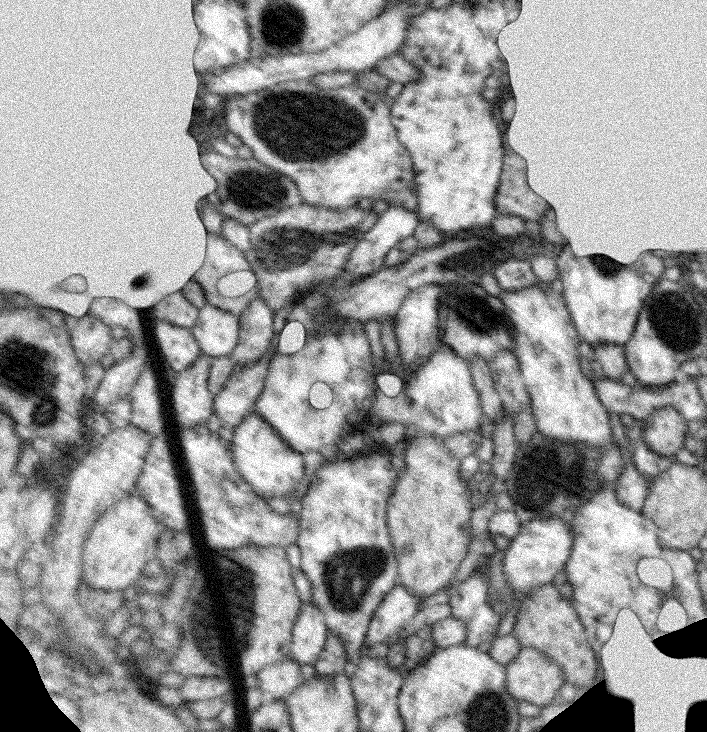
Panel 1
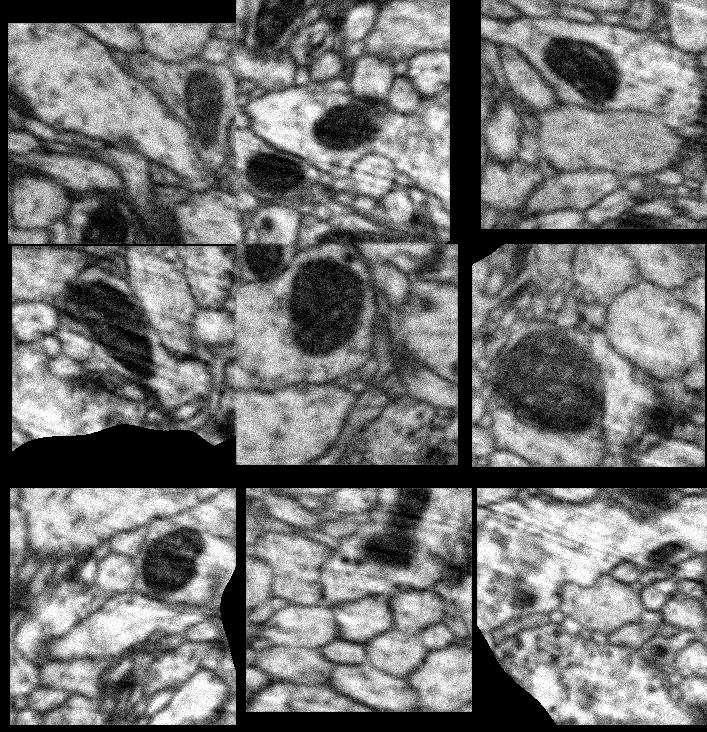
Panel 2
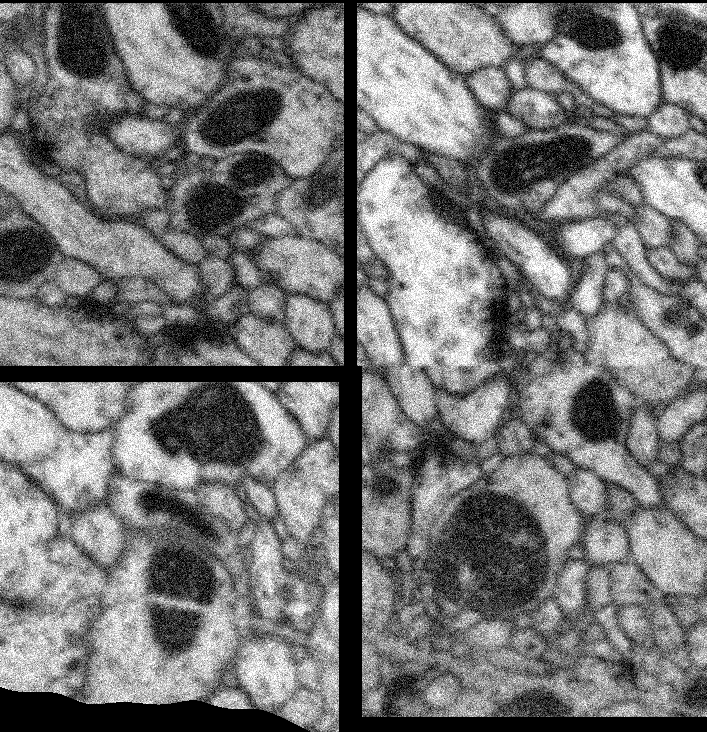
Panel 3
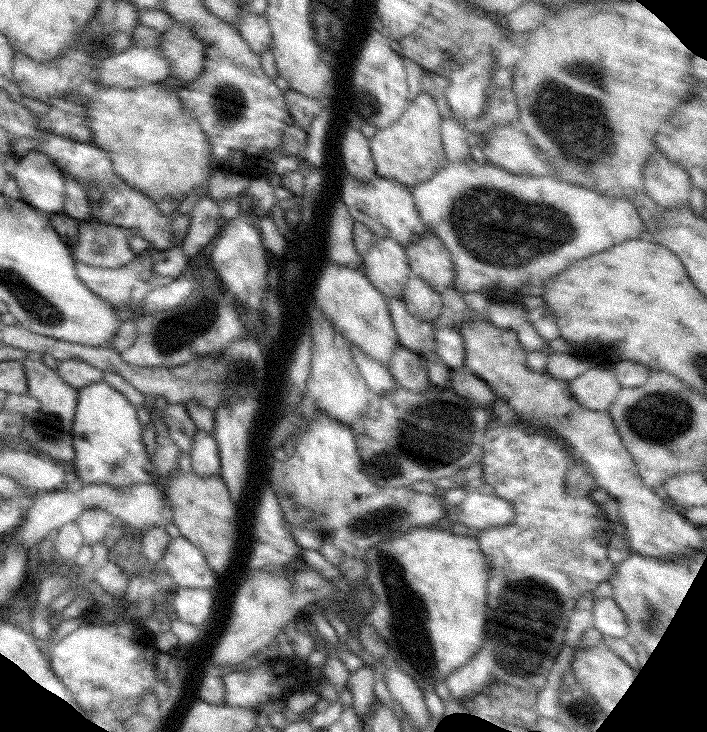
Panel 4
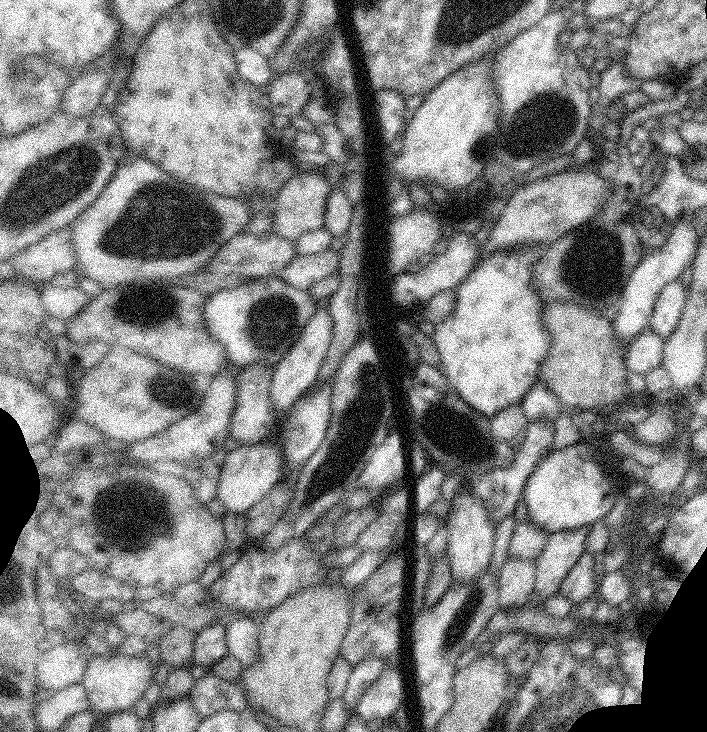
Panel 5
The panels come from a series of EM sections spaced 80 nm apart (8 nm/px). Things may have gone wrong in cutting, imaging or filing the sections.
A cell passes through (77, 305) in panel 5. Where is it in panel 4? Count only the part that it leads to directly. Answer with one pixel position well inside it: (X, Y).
(455, 147)

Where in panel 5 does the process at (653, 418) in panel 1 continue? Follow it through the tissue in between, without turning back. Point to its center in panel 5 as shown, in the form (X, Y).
(579, 584)

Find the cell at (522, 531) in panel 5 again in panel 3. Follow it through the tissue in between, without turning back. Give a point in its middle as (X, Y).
(671, 118)

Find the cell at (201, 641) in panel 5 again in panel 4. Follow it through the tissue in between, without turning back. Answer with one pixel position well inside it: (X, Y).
(179, 47)

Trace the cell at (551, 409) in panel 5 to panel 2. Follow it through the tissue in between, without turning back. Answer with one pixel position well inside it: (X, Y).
(359, 22)

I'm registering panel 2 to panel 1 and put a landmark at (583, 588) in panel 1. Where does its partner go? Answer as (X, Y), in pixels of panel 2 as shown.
(530, 511)

